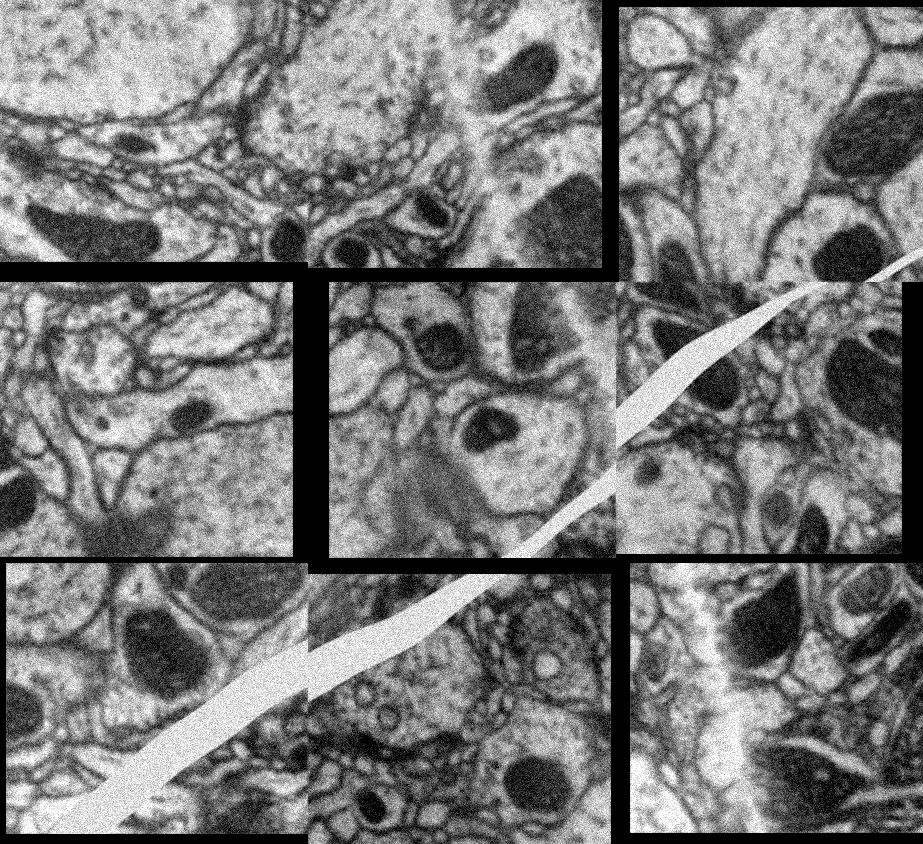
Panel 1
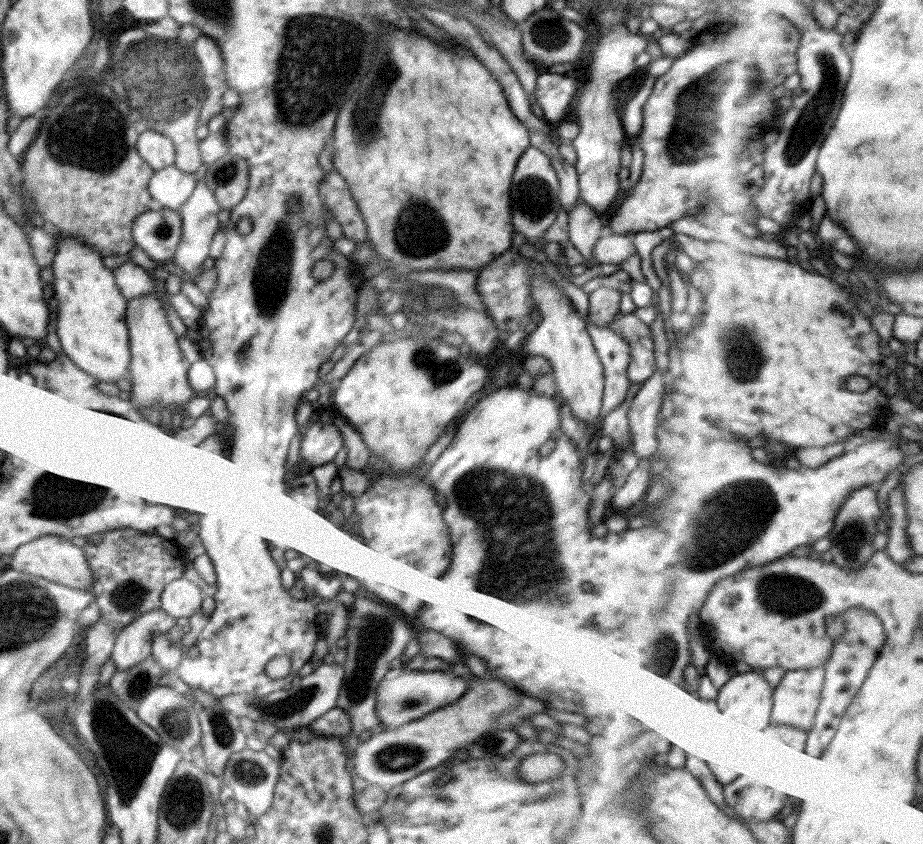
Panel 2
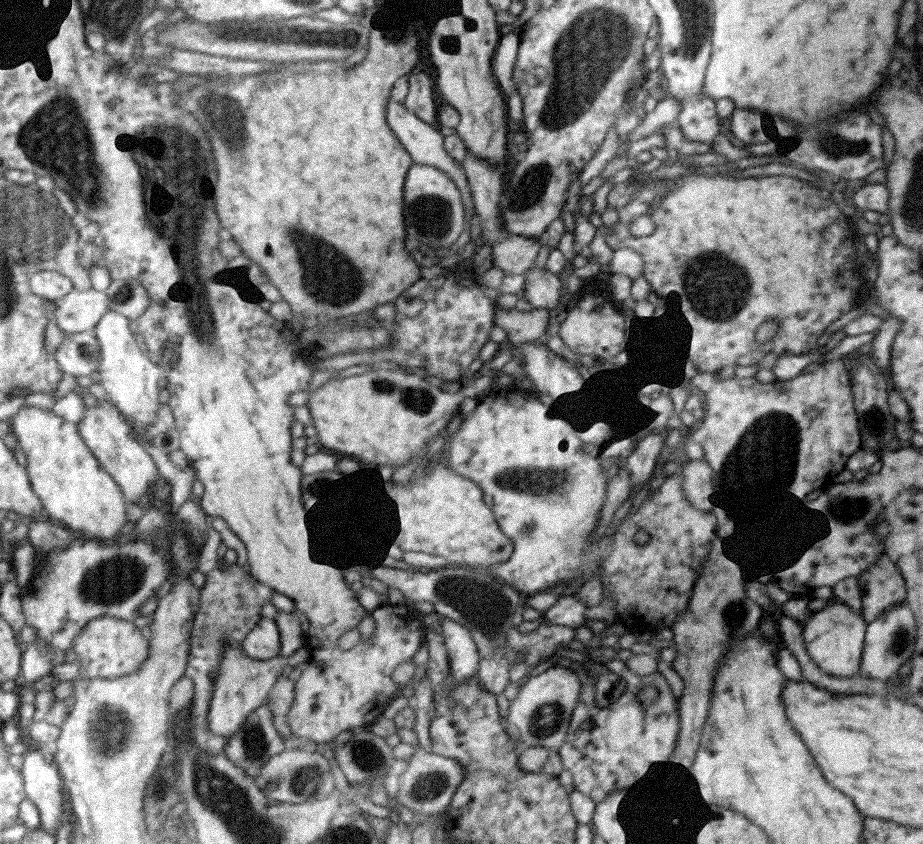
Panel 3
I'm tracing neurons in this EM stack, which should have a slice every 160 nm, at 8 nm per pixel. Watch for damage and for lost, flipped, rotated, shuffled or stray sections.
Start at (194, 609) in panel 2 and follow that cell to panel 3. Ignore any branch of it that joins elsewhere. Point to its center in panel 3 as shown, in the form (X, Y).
(264, 642)

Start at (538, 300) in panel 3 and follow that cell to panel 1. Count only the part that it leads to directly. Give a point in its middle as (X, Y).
(430, 321)

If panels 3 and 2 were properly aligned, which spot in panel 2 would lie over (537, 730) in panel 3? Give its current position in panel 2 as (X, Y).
(369, 773)

